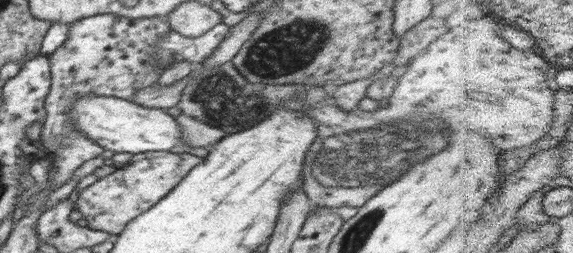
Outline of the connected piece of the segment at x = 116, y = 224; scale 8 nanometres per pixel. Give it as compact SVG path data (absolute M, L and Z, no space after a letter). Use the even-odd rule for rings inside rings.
M152 151L135 154L126 165L117 168L113 174L86 187L80 193L74 210L81 212L89 229L120 234L128 222L152 208L202 161L202 157L190 153Z

